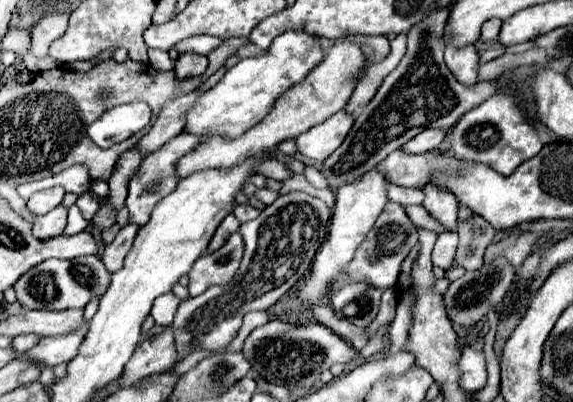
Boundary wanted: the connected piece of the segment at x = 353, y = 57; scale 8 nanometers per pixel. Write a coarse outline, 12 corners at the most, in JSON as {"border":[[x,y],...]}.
{"border":[[336,39],[260,125],[208,137],[178,177],[232,167],[346,107],[366,57]]}

